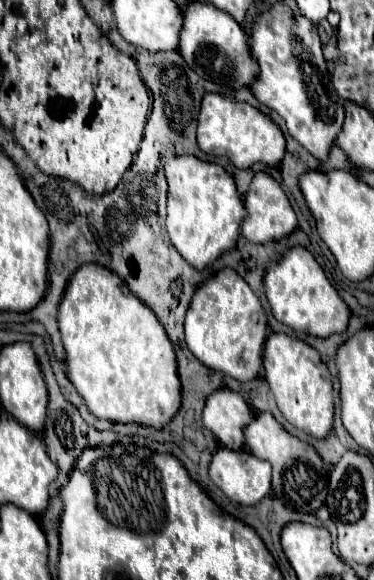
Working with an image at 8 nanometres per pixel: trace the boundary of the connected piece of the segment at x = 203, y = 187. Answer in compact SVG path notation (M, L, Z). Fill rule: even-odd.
M175 156L165 164L167 184L169 184L169 198L167 198L167 234L177 248L177 252L197 270L203 270L207 264L215 262L221 254L235 248L241 236L241 222L247 216L243 198L237 192L233 176L227 170L213 162L203 162L195 156Z

